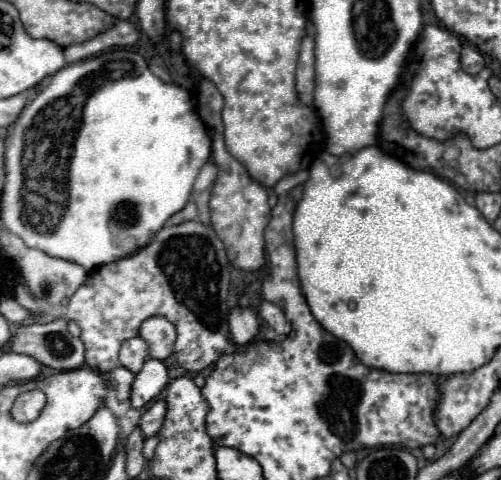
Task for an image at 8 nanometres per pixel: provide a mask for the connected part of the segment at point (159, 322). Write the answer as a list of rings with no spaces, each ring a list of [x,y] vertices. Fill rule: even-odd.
[[[150,317],[140,327],[140,337],[144,337],[150,345],[150,357],[166,359],[176,341],[176,327],[164,317]]]

